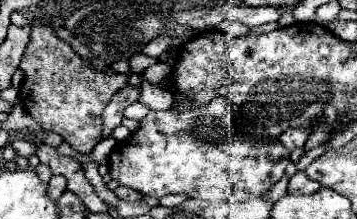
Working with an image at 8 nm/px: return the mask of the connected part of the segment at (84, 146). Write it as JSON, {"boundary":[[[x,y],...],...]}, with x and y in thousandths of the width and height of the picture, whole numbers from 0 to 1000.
{"boundary":[[[92,114],[87,187],[53,288],[70,361],[53,397],[53,470],[70,507],[126,589],[154,598],[210,689],[249,699],[283,626],[283,516],[311,461],[311,434],[356,379],[356,342],[339,333],[272,333],[171,178],[154,169],[132,114]]]}

